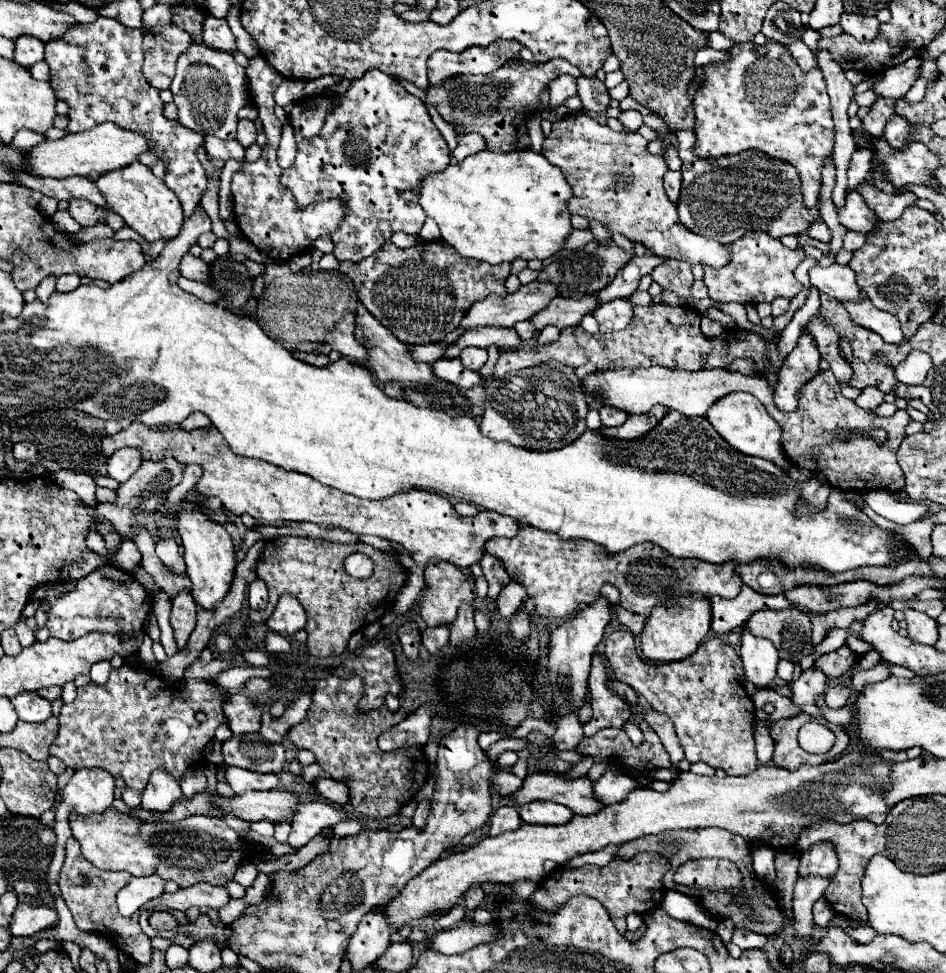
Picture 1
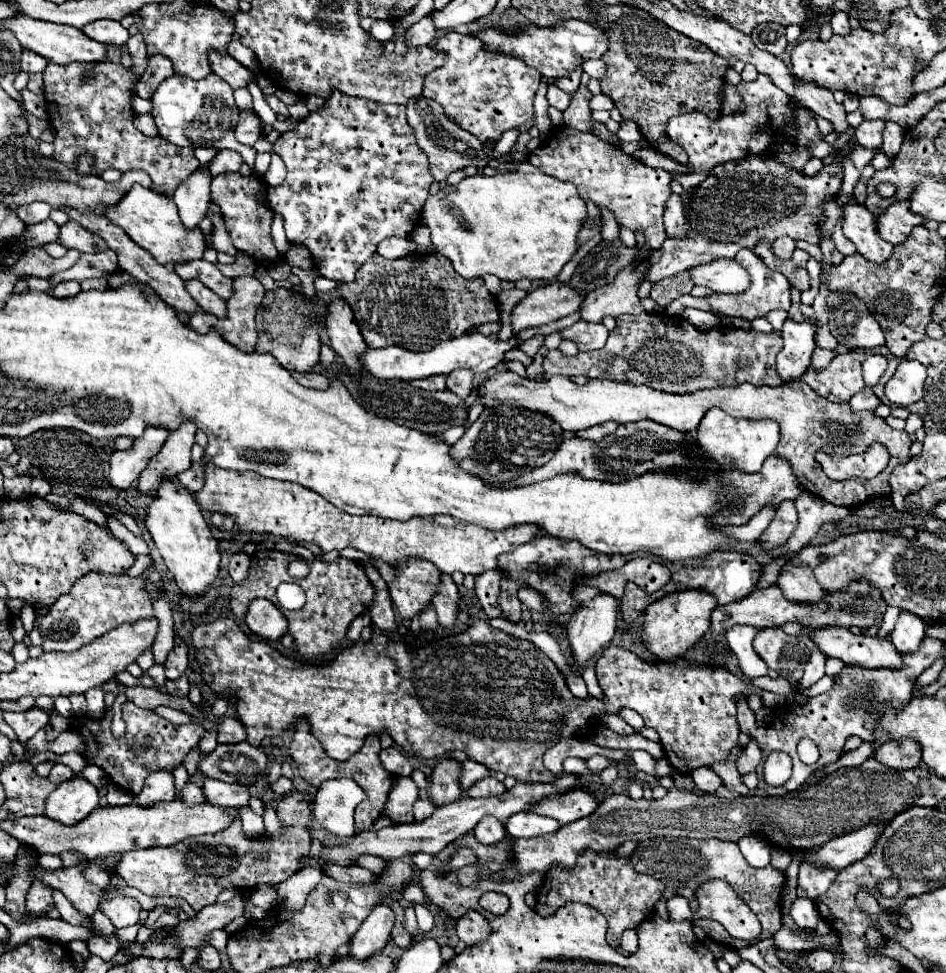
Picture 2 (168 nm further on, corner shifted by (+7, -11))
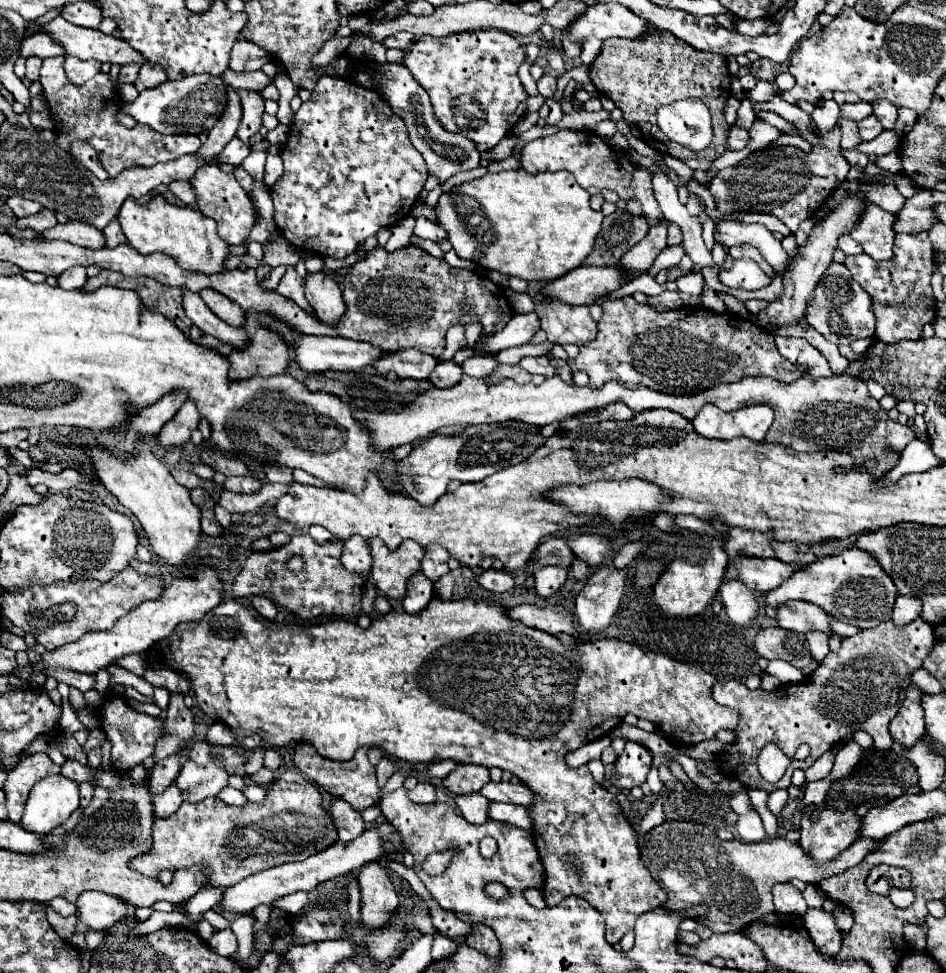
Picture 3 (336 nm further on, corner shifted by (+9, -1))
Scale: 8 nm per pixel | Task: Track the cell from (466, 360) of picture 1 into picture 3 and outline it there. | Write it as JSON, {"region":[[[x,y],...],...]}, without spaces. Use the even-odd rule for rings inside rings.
{"region":[[[446,361],[446,363],[438,363],[436,369],[428,375],[428,381],[438,387],[438,389],[448,389],[454,387],[462,377],[462,367],[456,365],[454,361]]]}

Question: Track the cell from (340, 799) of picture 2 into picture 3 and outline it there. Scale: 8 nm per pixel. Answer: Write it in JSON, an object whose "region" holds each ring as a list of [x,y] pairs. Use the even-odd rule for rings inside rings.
{"region":[[[334,799],[332,805],[328,807],[328,813],[332,815],[332,819],[334,819],[334,823],[336,823],[336,829],[338,829],[338,837],[340,837],[340,841],[344,841],[344,843],[354,841],[354,839],[360,837],[360,833],[364,833],[364,829],[366,829],[366,823],[364,823],[364,819],[360,817],[360,813],[354,811],[352,805],[348,805],[348,803],[342,801],[342,799]]]}

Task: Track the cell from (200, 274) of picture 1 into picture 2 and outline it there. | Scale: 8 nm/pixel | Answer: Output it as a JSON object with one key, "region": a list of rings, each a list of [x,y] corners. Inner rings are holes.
{"region":[[[192,279],[192,281],[184,281],[184,287],[204,311],[208,311],[208,313],[212,313],[216,317],[226,317],[226,303],[224,303],[224,299],[220,299],[214,291],[206,289],[204,283],[200,283],[198,279]]]}

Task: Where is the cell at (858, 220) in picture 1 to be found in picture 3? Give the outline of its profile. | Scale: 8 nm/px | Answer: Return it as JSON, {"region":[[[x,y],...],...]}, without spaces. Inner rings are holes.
{"region":[[[868,203],[850,235],[864,247],[864,253],[868,253],[872,259],[888,261],[892,257],[892,245],[896,235],[892,229],[894,223],[896,215],[880,209],[874,203]]]}

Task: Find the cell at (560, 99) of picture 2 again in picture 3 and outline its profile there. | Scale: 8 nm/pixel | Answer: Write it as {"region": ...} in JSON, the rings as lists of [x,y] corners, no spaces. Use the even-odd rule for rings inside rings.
{"region":[[[544,73],[544,75],[536,81],[536,85],[538,85],[538,93],[548,99],[548,97],[552,97],[554,91],[556,91],[556,77],[550,75],[550,73]]]}

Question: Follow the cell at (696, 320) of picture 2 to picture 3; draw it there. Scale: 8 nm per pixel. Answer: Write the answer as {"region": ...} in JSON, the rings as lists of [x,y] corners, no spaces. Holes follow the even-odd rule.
{"region":[[[702,273],[684,275],[684,277],[676,279],[676,287],[678,287],[678,291],[682,291],[686,295],[698,297],[702,293],[702,289],[704,289],[704,277],[702,277]]]}

